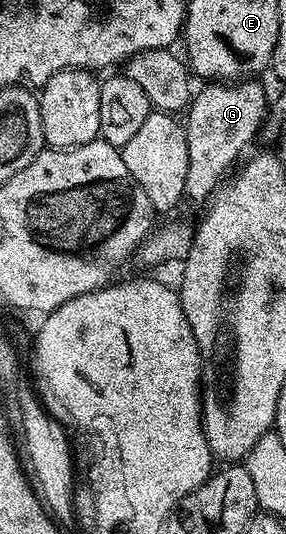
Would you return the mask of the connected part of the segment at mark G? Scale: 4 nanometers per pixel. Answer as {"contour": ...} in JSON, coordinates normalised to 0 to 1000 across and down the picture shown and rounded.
{"contour":[[[850,146],[829,154],[720,154],[696,172],[689,167],[675,174],[643,217],[664,298],[650,335],[650,367],[661,373],[717,376],[766,346],[762,333],[804,305],[885,266],[930,217],[930,172],[902,154],[888,146]]]}

